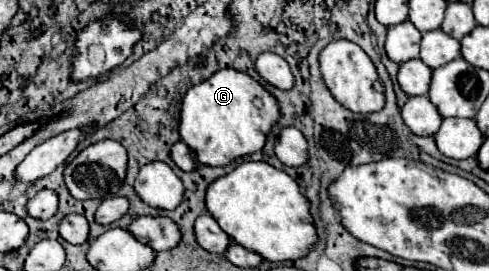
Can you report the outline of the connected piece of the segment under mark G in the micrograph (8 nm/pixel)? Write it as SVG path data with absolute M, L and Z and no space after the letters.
M221 69L185 93L179 113L179 135L201 165L225 167L237 157L261 151L277 119L279 107L275 97L253 77L235 69Z

